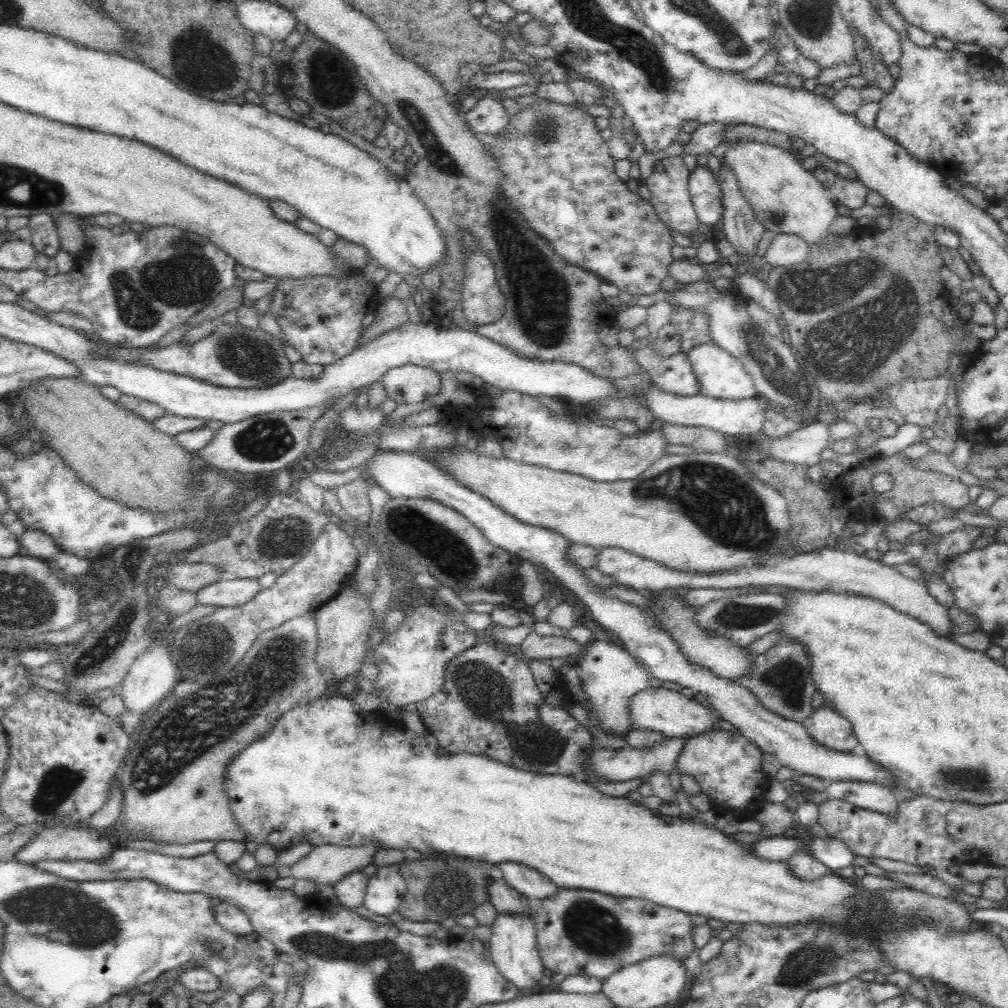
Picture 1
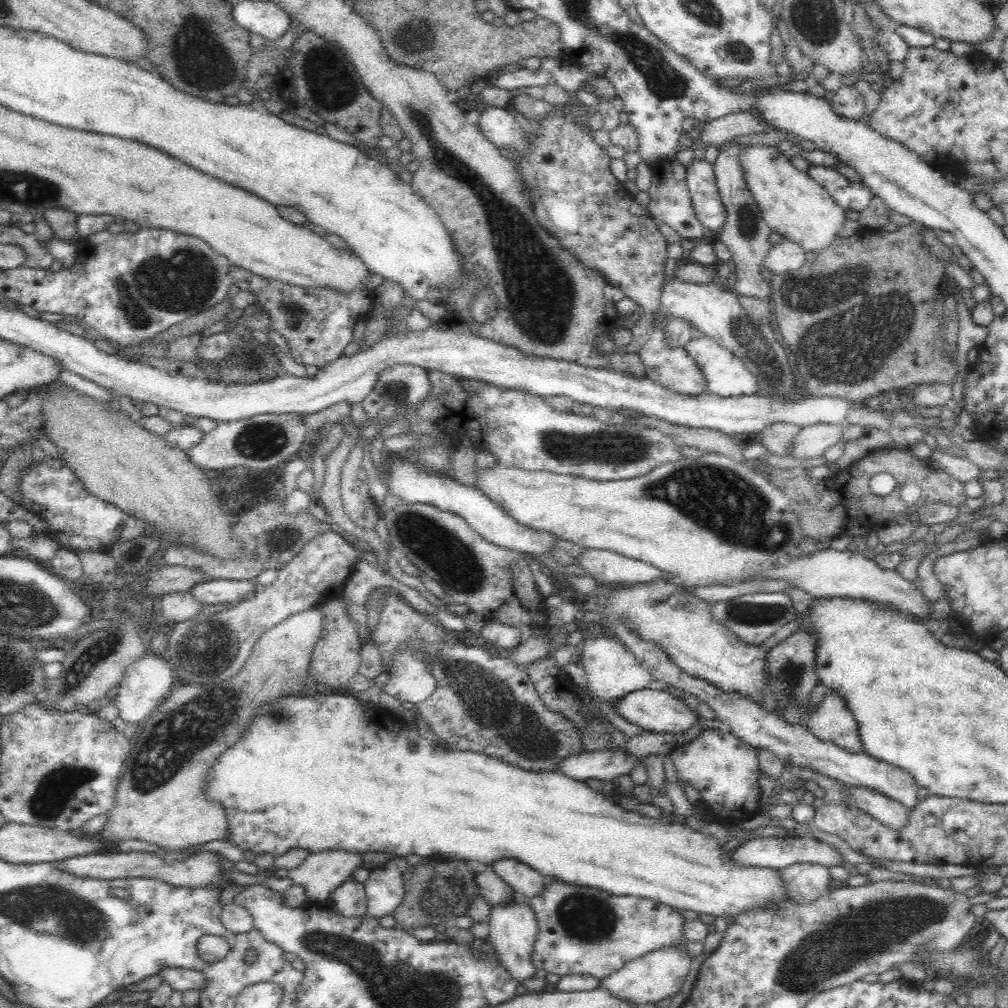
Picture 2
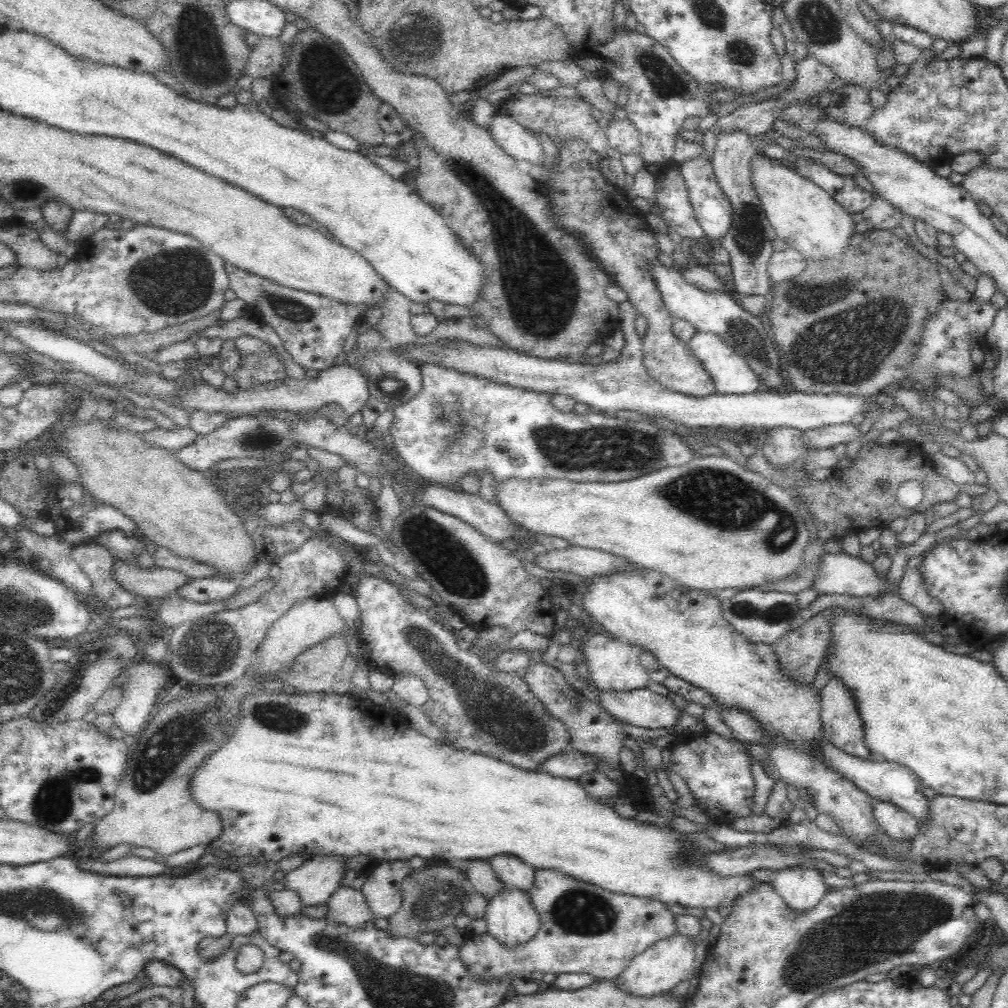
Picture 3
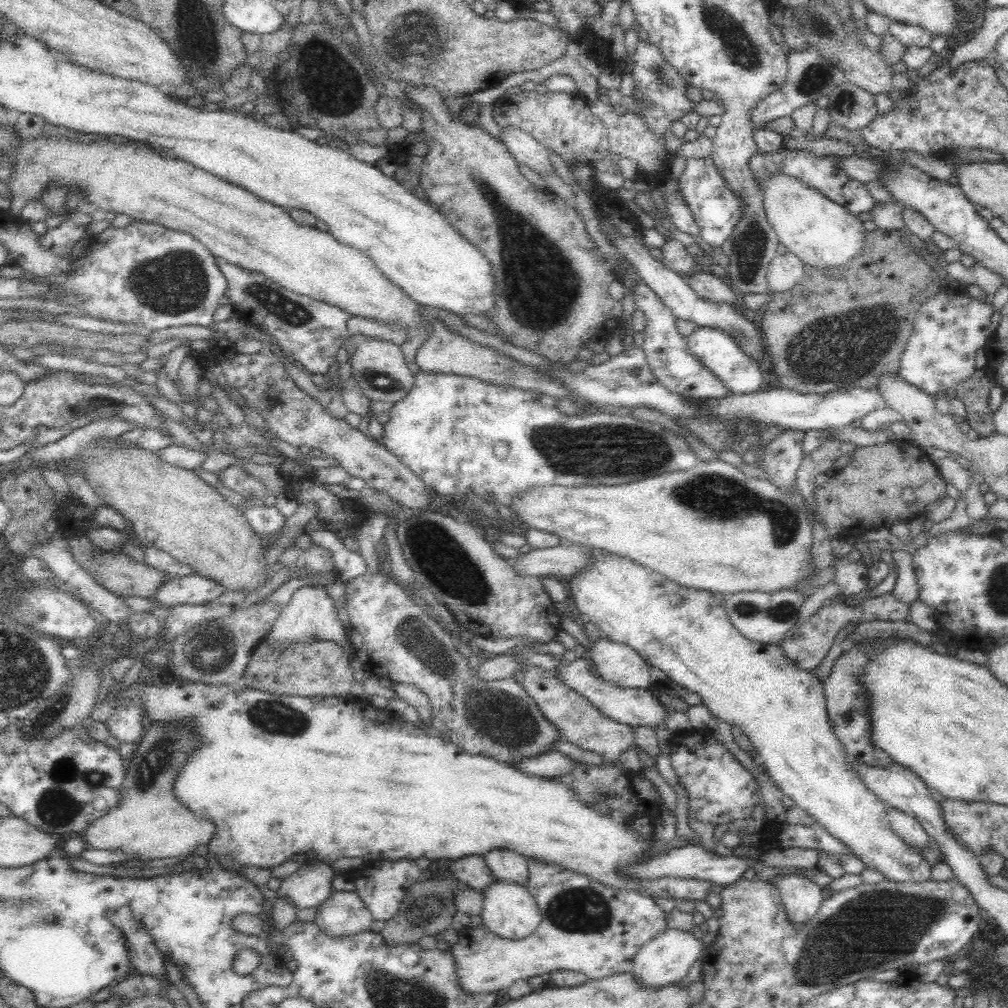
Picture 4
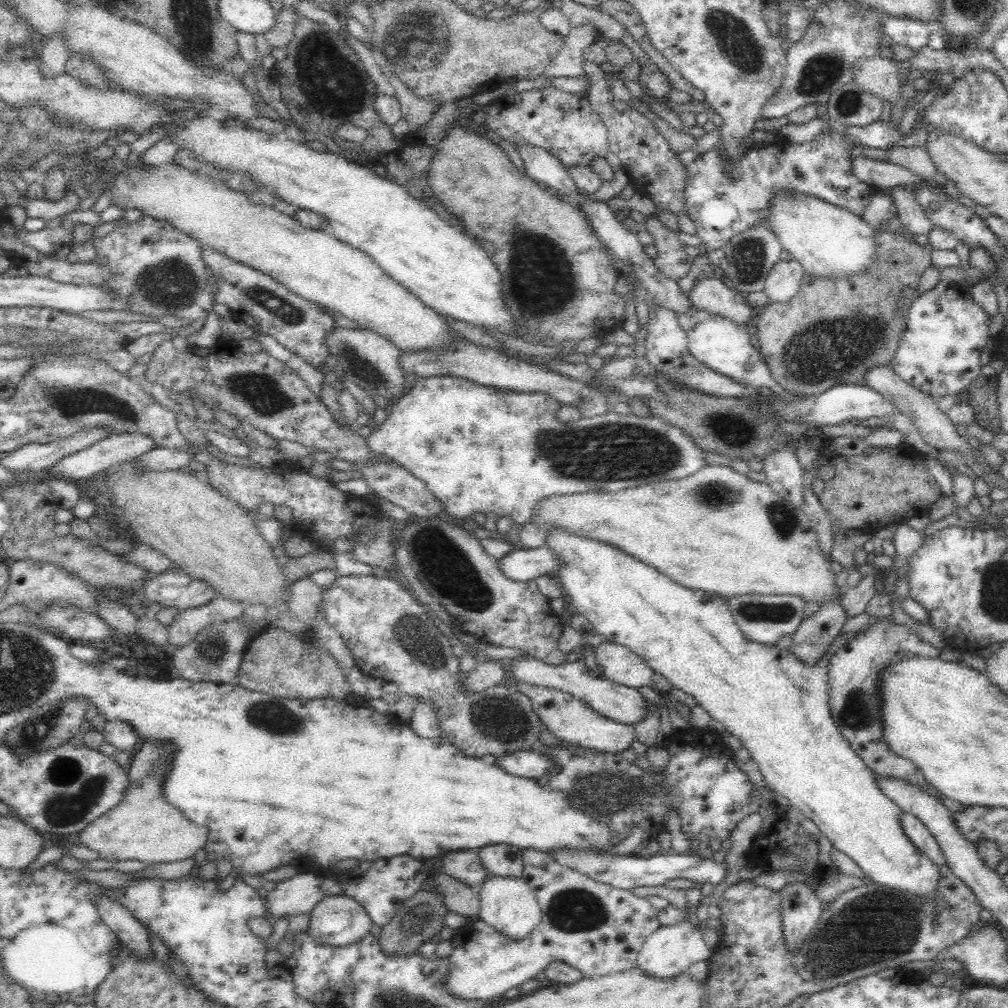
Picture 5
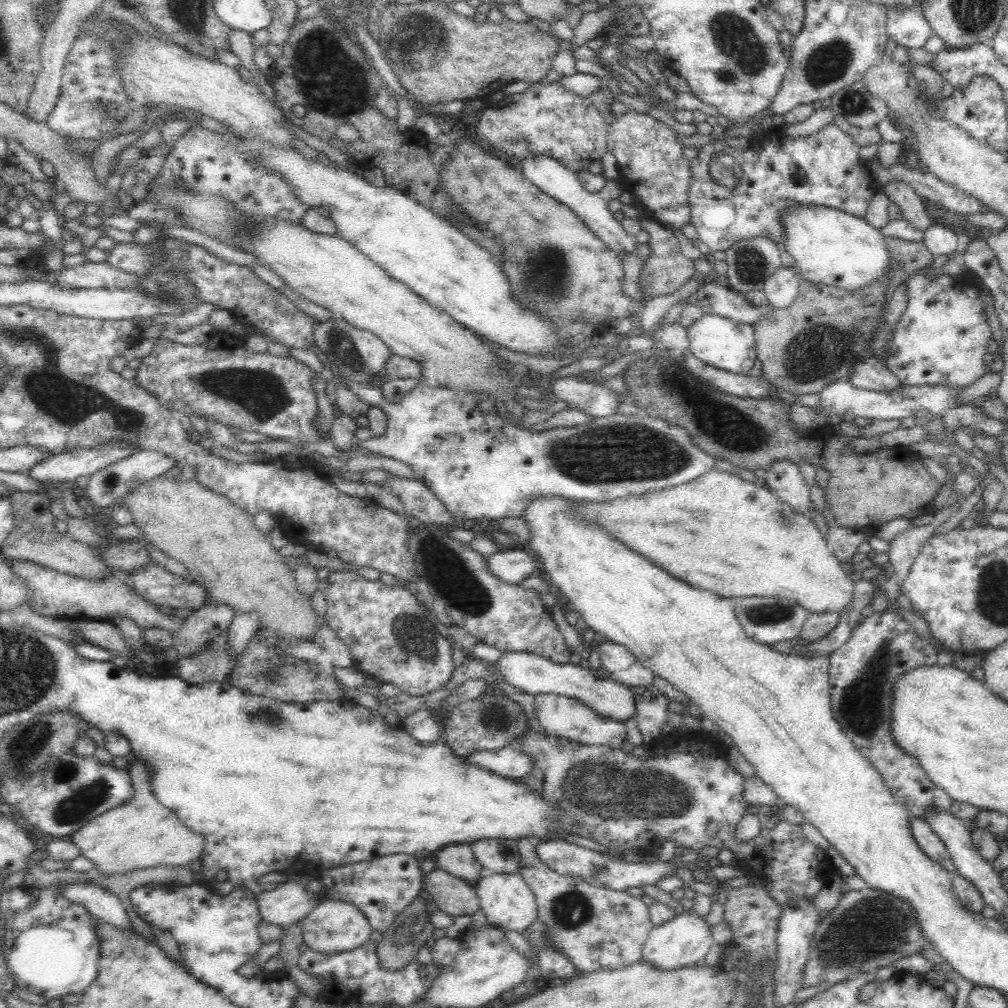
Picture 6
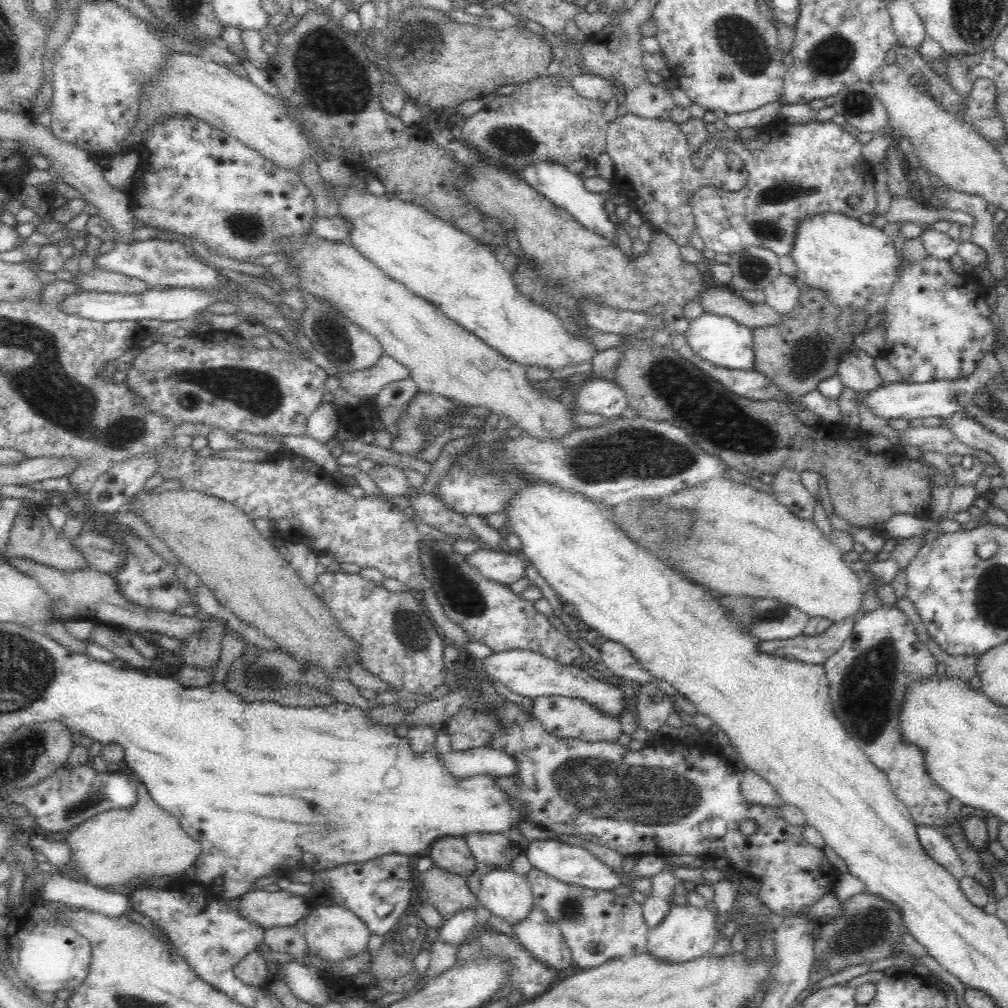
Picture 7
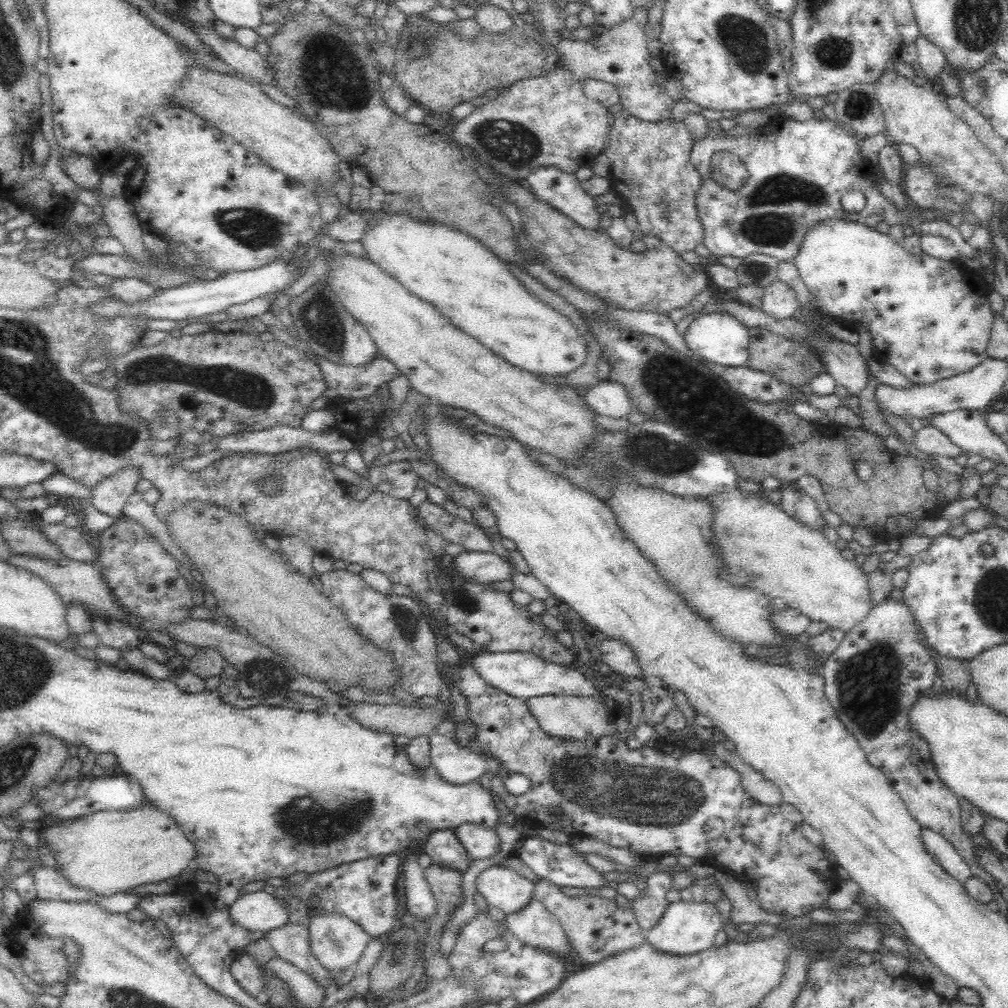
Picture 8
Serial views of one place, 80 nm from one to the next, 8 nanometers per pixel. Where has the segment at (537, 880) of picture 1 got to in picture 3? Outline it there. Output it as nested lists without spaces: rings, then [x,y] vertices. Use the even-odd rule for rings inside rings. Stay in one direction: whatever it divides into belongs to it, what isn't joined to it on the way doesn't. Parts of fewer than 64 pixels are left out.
[[[496,854],[487,859],[493,871],[508,888],[528,891],[534,884],[534,867],[513,854]]]

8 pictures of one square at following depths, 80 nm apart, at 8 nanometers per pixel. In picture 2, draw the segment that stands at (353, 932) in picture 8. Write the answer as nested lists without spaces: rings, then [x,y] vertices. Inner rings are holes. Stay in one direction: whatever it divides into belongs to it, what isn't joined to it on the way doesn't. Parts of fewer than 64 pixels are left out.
[[[344,881],[333,890],[328,905],[346,918],[362,919],[368,916],[364,885],[360,882]]]

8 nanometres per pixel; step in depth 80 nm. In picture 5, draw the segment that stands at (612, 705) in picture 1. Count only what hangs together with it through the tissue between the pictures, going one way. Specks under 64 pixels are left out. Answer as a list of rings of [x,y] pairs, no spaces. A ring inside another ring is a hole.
[[[607,640],[593,648],[604,679],[635,689],[653,686],[653,670],[628,647]]]

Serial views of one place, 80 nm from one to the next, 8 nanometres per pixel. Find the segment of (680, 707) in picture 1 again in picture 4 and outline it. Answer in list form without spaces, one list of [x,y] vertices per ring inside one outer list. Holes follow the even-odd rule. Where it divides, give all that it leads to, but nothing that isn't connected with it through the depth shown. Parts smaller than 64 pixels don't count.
[[[580,657],[574,661],[563,662],[556,666],[556,668],[548,671],[552,671],[558,681],[562,681],[568,689],[572,689],[572,691],[580,694],[601,714],[615,722],[628,724],[632,728],[640,726],[658,727],[666,719],[666,712],[668,710],[665,710],[664,706],[655,696],[651,696],[648,689],[622,688],[610,684],[602,680],[598,675],[591,673],[588,666],[587,659]]]

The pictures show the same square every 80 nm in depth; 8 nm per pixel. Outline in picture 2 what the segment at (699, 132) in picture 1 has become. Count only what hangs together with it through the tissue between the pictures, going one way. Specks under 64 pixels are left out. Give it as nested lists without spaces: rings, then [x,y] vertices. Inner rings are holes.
[[[740,110],[724,114],[720,118],[708,121],[700,138],[704,144],[720,146],[722,142],[733,140],[737,136],[758,134],[770,129],[769,124],[755,110]]]

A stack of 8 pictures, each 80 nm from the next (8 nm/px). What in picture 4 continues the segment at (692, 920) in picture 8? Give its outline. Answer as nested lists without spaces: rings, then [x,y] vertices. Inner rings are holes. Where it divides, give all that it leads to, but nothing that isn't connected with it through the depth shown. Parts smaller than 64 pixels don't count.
[[[666,928],[658,936],[648,940],[636,953],[632,965],[632,975],[647,986],[668,986],[681,982],[688,974],[688,970],[694,962],[702,956],[706,957],[708,944],[694,937],[692,931],[680,930],[679,928]]]

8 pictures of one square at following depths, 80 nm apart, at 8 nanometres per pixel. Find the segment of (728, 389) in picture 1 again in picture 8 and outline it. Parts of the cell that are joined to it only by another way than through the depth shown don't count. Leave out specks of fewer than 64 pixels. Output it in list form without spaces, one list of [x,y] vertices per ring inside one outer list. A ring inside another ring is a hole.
[[[726,312],[695,316],[682,336],[688,345],[688,349],[692,350],[696,358],[701,358],[704,362],[708,361],[724,367],[745,367],[747,364],[749,358],[747,327],[735,316]]]

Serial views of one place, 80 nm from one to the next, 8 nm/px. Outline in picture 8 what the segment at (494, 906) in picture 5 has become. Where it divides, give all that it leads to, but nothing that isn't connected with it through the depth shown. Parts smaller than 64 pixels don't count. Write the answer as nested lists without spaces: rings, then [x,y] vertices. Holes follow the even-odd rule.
[[[500,864],[484,868],[477,876],[475,885],[477,892],[486,898],[487,904],[510,914],[530,902],[535,884]]]

